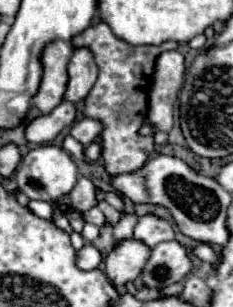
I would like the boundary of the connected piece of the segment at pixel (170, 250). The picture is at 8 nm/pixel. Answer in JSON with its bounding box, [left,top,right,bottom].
[142,242,192,286]

